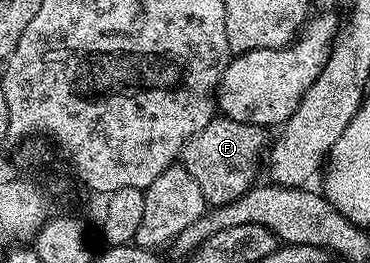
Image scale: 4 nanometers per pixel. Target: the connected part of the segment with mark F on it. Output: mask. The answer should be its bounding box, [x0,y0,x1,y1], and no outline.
[179,115,270,206]

